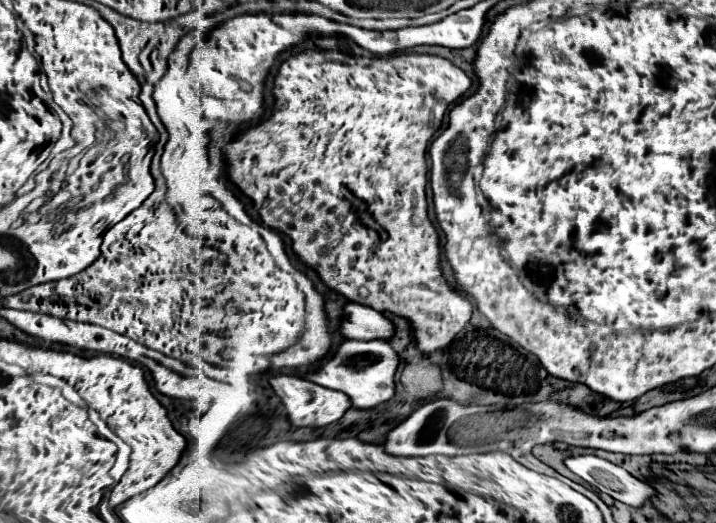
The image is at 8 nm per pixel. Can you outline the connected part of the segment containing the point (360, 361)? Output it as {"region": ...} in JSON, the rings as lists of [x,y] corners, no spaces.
{"region":[[[344,341],[334,359],[330,359],[316,373],[306,375],[306,379],[322,387],[346,393],[352,405],[358,409],[372,409],[376,405],[390,401],[396,395],[394,385],[396,369],[398,369],[398,355],[388,341]]]}

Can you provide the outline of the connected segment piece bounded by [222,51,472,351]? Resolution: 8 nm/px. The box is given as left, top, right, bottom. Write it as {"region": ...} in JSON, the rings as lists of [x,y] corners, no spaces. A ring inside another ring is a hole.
{"region":[[[304,51],[300,55],[290,57],[288,61],[284,61],[280,65],[280,71],[276,75],[276,87],[274,93],[278,97],[278,109],[274,109],[274,115],[268,121],[262,121],[250,129],[246,129],[238,141],[230,141],[226,143],[224,155],[230,163],[230,179],[240,187],[240,191],[250,197],[254,201],[256,207],[266,209],[260,211],[262,221],[272,227],[278,229],[282,233],[286,233],[292,239],[292,247],[294,251],[300,255],[300,259],[310,265],[312,269],[318,271],[320,279],[334,291],[346,295],[350,301],[374,307],[378,311],[390,311],[394,315],[402,315],[406,319],[410,319],[416,339],[418,339],[418,347],[422,351],[436,351],[440,347],[444,347],[446,343],[450,343],[454,339],[456,333],[460,333],[464,329],[464,325],[470,321],[472,315],[472,305],[470,301],[462,295],[456,293],[442,277],[440,271],[440,249],[438,249],[438,233],[434,229],[434,225],[428,219],[428,203],[426,203],[426,147],[428,147],[428,139],[434,135],[434,131],[440,127],[442,123],[442,115],[448,109],[448,105],[452,101],[456,101],[462,93],[468,91],[468,87],[472,85],[470,79],[464,75],[462,69],[454,67],[450,61],[436,57],[436,55],[396,55],[396,57],[374,57],[374,55],[362,55],[362,57],[350,57],[344,55],[340,51]],[[356,199],[364,201],[368,207],[366,209],[374,209],[374,217],[380,217],[380,227],[386,227],[386,235],[378,231],[374,231],[372,227],[366,227],[360,221],[360,211],[358,211],[358,203]],[[366,289],[368,295],[362,297],[360,291]]]}

